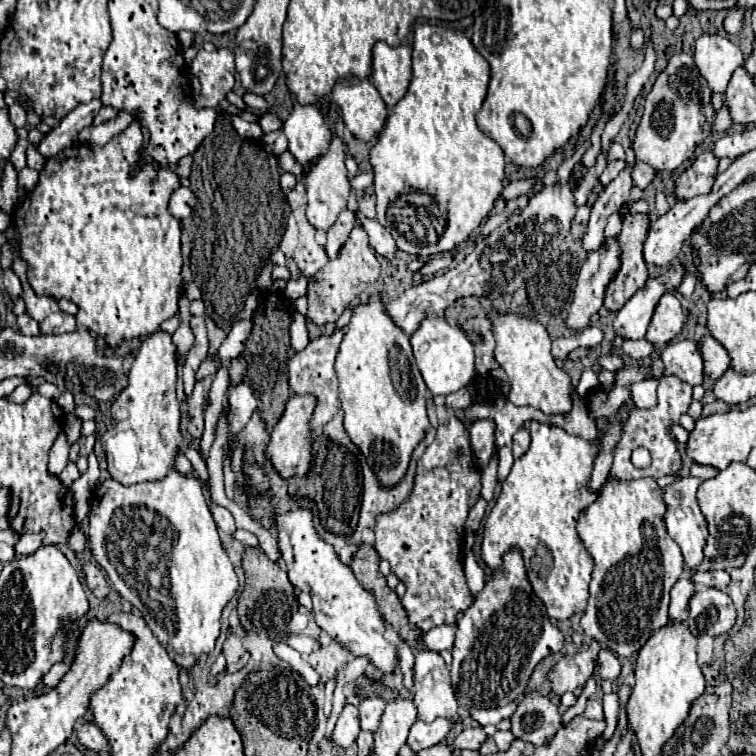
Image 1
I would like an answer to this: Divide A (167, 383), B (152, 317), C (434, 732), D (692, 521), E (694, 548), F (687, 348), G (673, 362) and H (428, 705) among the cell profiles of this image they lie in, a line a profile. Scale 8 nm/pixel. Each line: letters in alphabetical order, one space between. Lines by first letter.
A
B
C
D E
F G
H

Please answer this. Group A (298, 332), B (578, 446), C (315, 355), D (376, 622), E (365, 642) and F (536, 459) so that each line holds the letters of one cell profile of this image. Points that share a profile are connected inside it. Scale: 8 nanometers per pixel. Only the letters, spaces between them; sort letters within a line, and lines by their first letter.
A
B F
C
D E

